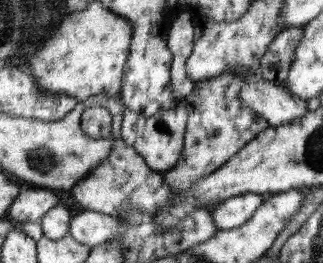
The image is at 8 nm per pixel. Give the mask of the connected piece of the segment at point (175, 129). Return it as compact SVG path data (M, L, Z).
M180 102L174 109L162 110L153 117L143 117L125 107L121 124L121 139L145 159L145 163L153 172L165 173L174 168L177 161L181 159L188 120L189 113L184 102Z

